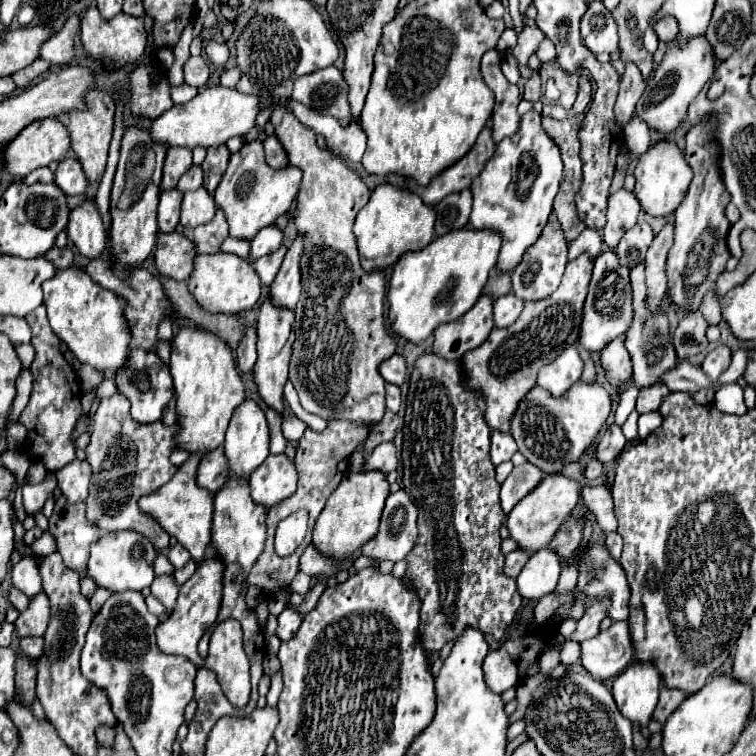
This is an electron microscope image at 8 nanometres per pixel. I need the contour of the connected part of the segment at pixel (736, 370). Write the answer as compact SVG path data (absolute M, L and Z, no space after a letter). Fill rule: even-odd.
M737 350L737 352L733 352L731 366L725 370L725 374L721 374L721 376L719 376L715 390L719 390L719 388L721 388L721 386L725 386L725 384L737 382L737 378L743 374L743 370L745 370L745 366L747 366L747 354L749 354L747 350Z

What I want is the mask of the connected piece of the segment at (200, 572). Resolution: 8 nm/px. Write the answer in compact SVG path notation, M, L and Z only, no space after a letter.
M205 560L197 566L195 574L181 586L177 604L173 614L159 624L159 648L165 654L181 654L193 660L197 666L203 660L197 652L197 644L205 630L217 620L217 612L221 606L221 562L219 560Z

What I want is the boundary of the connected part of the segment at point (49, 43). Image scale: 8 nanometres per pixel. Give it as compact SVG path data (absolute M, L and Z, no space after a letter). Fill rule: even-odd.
M71 16L67 18L65 26L61 28L59 34L55 34L53 38L45 40L45 44L41 46L41 58L51 62L51 64L67 64L73 58L73 38L79 32L79 16Z

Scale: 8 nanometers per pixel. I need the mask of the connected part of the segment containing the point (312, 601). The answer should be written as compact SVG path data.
M324 582L317 583L314 587L310 589L308 594L304 597L303 602L298 607L293 607L290 604L290 601L287 603L287 607L293 608L295 611L299 612L300 614L307 614L313 608L315 608L319 597L324 592L327 585Z

